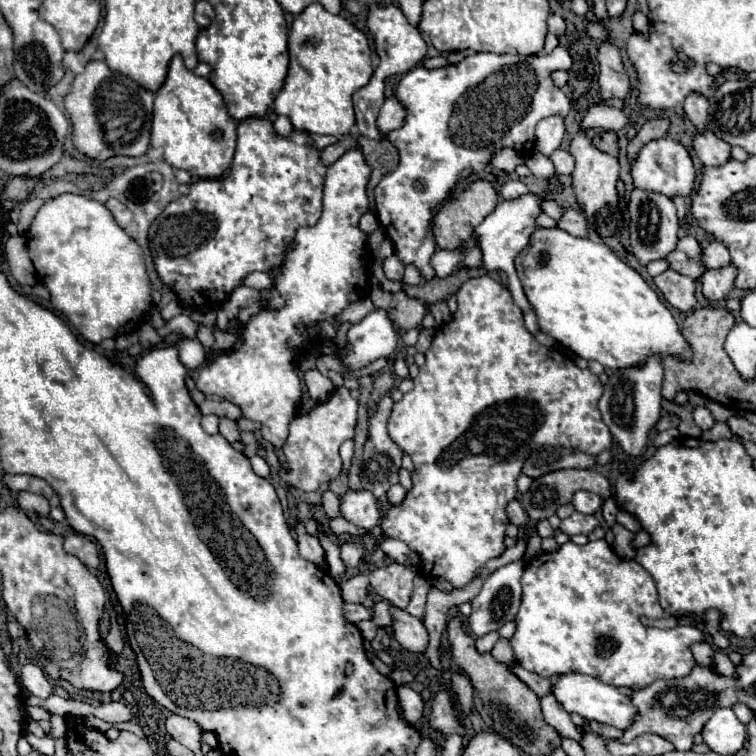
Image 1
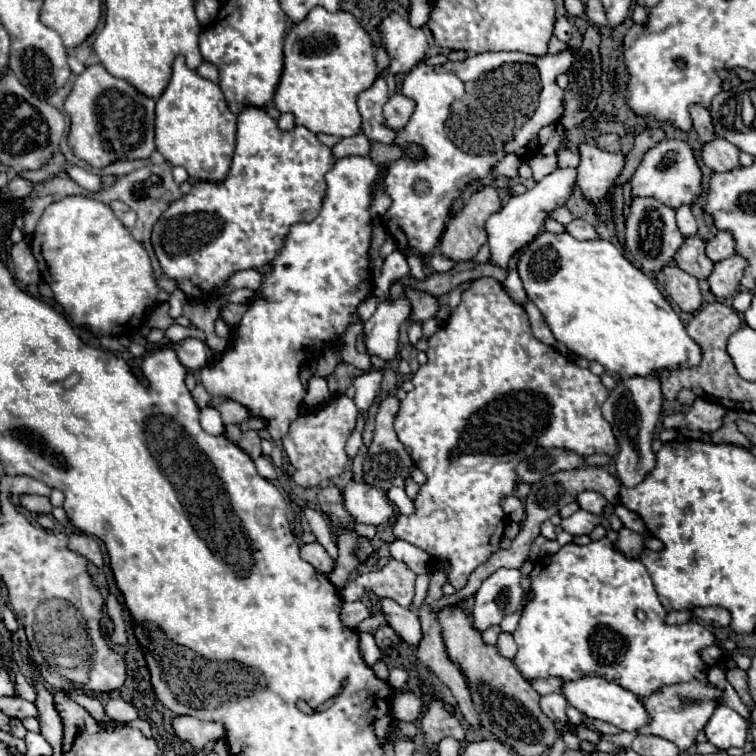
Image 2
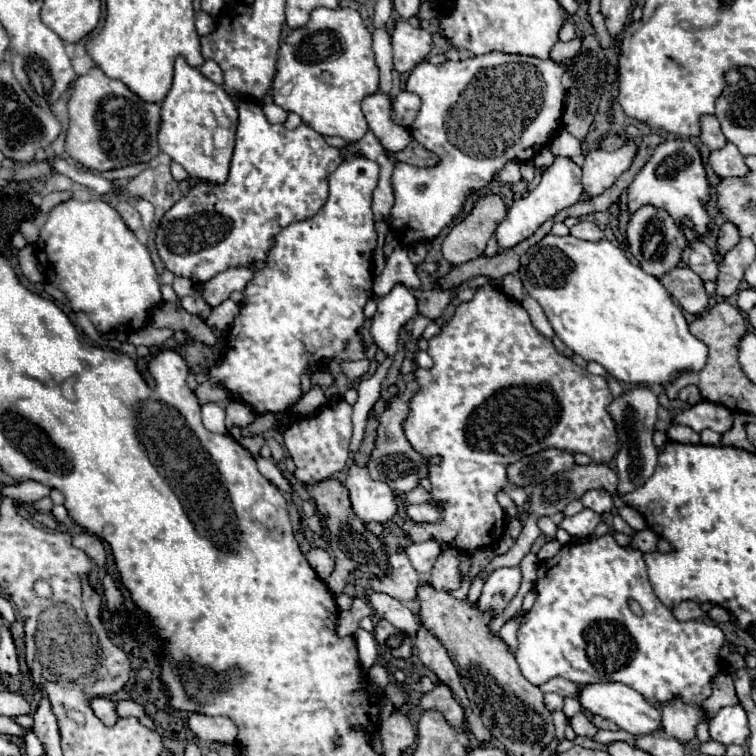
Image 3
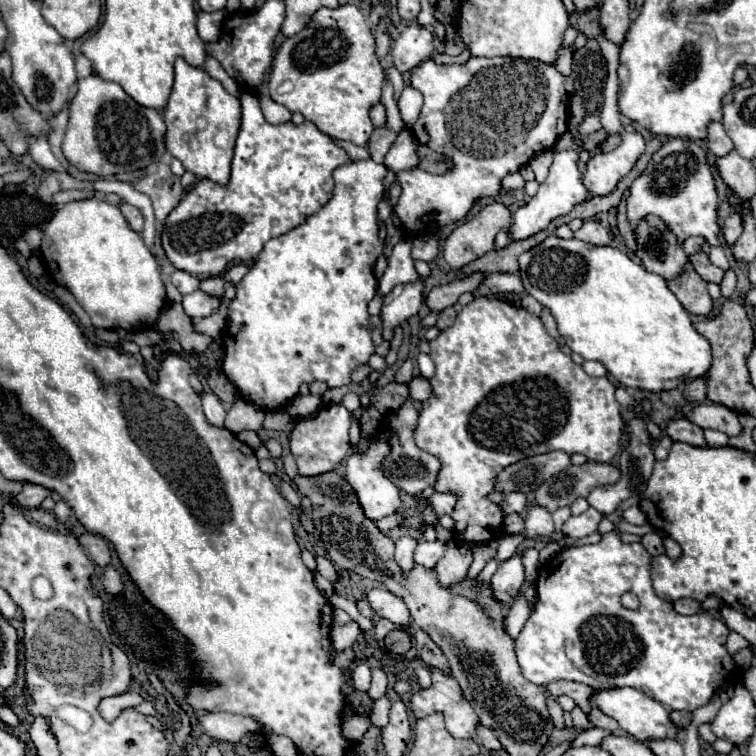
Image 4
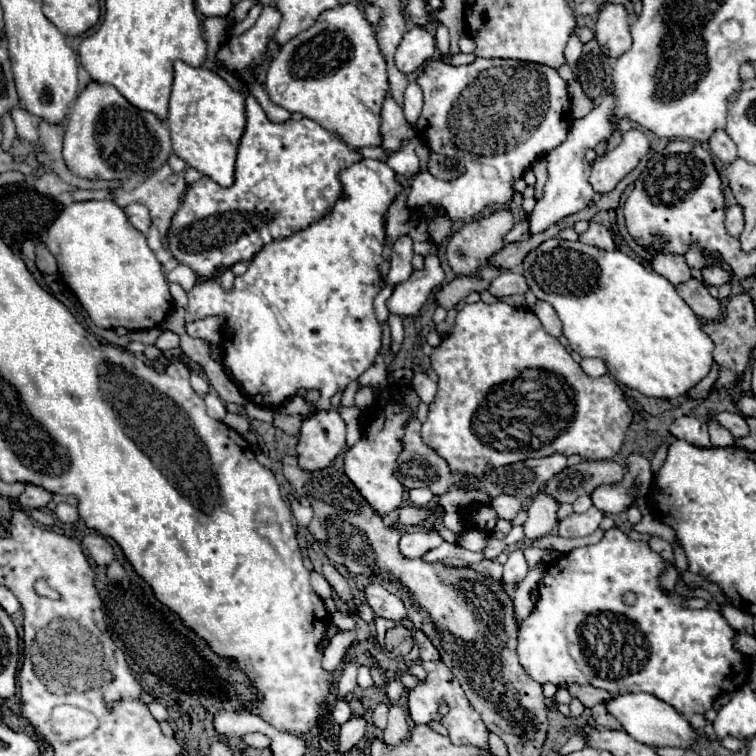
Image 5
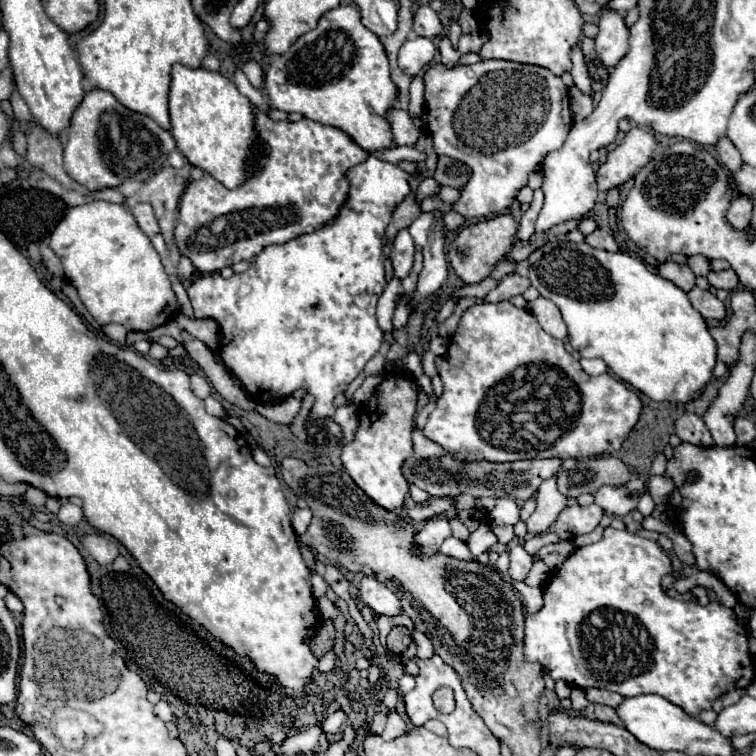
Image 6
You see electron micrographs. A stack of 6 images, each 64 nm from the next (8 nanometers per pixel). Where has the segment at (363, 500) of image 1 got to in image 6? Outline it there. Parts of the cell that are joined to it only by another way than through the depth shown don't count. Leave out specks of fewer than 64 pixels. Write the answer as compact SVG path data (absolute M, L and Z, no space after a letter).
M406 374L386 376L360 414L356 438L342 446L342 464L350 478L368 494L374 504L390 512L400 508L408 494L408 482L404 480L400 466L412 454L410 434L414 428L418 392L420 386L414 378Z

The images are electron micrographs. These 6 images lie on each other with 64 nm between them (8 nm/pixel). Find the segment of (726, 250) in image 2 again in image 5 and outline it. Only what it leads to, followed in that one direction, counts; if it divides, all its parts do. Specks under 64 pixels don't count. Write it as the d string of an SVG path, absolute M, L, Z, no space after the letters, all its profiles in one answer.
M730 206L726 210L726 230L730 236L738 238L740 232L744 228L744 216L742 216L742 208L740 206Z

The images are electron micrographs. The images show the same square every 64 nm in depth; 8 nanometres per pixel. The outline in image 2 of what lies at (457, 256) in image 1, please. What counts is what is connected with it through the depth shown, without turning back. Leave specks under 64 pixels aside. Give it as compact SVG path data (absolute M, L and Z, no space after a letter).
M432 256L430 260L428 260L428 266L434 270L434 272L440 272L440 274L444 274L444 272L448 272L448 270L452 270L452 266L454 266L456 262L454 260L450 260L448 256Z

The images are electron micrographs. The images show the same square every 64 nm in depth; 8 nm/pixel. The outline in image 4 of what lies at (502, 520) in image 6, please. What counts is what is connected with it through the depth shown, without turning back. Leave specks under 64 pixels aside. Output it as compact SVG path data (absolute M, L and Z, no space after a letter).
M508 492L506 500L502 504L502 512L510 514L510 512L522 512L526 508L526 496L522 492Z

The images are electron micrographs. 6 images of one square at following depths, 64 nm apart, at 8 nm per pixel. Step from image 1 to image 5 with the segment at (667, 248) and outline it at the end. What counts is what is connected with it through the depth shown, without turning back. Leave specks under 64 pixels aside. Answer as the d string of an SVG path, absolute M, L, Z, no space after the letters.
M660 234L654 236L650 248L646 248L648 252L652 252L652 258L650 258L650 268L664 276L668 282L672 284L680 284L684 280L690 278L690 268L684 260L682 254L672 254L666 250L666 244L662 242Z

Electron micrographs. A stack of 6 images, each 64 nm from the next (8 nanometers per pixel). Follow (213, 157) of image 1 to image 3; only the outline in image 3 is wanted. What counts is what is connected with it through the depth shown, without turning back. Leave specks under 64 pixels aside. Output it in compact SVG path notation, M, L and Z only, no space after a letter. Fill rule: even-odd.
M182 56L176 58L174 64L174 82L164 102L160 104L160 128L158 128L158 144L160 150L166 152L174 162L178 162L190 178L222 184L228 178L232 150L234 150L234 134L238 124L238 110L232 98L222 90L222 86L204 78L198 68L186 64ZM218 130L228 130L232 134L228 146L216 146L214 134Z

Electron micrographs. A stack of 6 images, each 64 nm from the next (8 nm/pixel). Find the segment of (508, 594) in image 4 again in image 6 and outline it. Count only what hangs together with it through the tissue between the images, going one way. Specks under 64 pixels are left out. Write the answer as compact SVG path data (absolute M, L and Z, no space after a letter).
M522 544L512 546L510 550L510 568L508 568L508 576L512 580L524 580L528 576L528 570L532 566L532 556L524 550Z

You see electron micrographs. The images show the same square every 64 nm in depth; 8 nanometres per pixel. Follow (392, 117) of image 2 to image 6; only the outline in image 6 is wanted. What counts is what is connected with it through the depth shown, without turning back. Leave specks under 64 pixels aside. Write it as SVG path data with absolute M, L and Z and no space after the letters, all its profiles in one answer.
M414 76L410 84L410 104L408 104L408 114L410 118L418 118L424 110L424 84L422 76Z

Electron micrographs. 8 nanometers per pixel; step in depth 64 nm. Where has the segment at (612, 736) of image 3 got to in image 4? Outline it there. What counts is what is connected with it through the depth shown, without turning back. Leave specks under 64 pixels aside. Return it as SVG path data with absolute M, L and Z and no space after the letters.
M592 728L592 730L586 730L586 732L580 732L576 738L574 738L574 744L572 746L598 746L606 736L610 736L612 732L608 730L602 730L602 728Z

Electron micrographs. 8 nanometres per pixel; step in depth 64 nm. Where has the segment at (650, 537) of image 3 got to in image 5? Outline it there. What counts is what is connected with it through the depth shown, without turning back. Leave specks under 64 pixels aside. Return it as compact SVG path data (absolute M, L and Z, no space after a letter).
M652 536L652 538L648 540L648 544L650 544L650 548L652 548L654 552L658 552L664 560L674 562L674 556L672 556L672 546L670 546L666 540L662 540L662 538L658 538L658 536Z

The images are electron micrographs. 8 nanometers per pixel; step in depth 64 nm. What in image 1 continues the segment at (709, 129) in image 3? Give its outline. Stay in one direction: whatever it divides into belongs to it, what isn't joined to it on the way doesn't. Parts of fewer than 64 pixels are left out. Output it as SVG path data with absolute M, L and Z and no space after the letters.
M690 92L684 100L684 112L690 118L690 122L698 128L698 132L706 130L706 118L708 118L708 100L700 92Z

